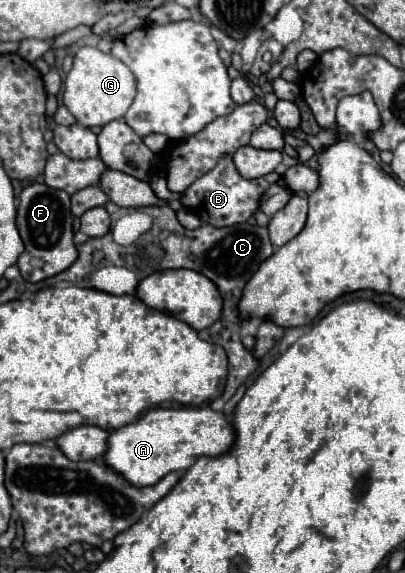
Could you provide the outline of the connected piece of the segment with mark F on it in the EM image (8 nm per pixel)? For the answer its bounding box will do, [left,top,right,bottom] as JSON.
[16,182,78,282]

